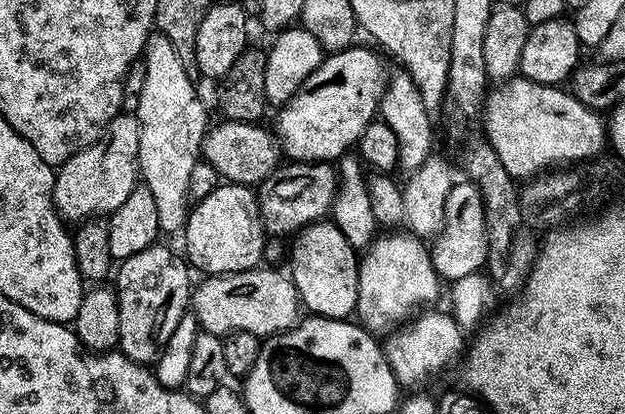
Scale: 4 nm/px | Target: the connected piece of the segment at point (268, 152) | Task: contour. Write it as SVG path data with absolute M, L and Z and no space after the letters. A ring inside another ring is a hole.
M220 120L220 125L212 124L203 134L202 160L219 172L224 182L233 185L258 187L267 177L272 177L281 164L281 150L278 140L270 128L262 129L262 124Z

